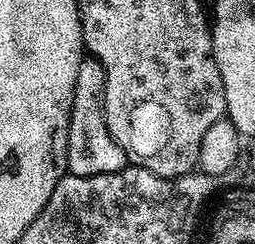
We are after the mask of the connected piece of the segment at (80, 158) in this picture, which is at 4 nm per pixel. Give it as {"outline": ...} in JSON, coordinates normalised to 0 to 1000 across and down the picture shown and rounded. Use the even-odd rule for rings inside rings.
{"outline":[[[329,238],[314,287],[298,299],[298,369],[282,385],[282,451],[267,500],[267,615],[259,684],[278,721],[373,721],[439,713],[498,684],[502,660],[486,615],[455,598],[439,549],[416,512],[408,467],[408,385],[416,381],[416,307],[408,270],[365,238]]]}

